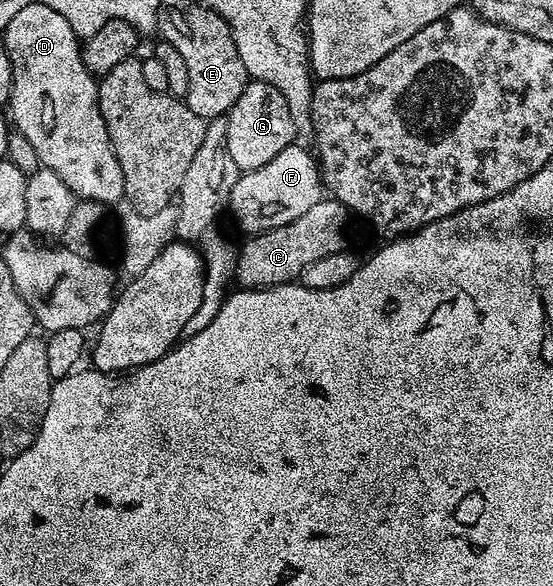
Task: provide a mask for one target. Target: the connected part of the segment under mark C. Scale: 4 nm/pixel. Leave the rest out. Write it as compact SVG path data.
M322 200L318 204L314 204L314 208L310 208L310 212L306 212L306 216L298 216L298 220L294 220L290 224L286 224L282 228L274 228L267 230L265 234L254 234L247 239L248 243L243 243L238 259L235 281L241 287L250 290L264 290L267 286L287 286L295 283L297 279L303 275L305 270L311 268L316 261L322 260L334 253L342 253L351 251L352 233L355 232L354 215L348 207L335 200Z

